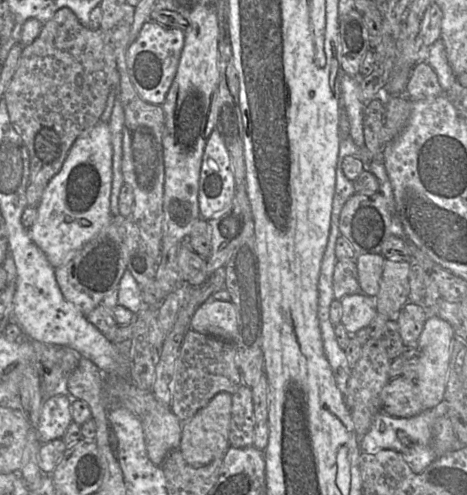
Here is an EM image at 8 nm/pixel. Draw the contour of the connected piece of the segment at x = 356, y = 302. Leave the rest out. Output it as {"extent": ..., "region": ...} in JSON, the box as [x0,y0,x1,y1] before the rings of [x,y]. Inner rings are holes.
{"extent":[339,292,377,334],"region":[[[363,292],[347,295],[339,301],[342,305],[341,324],[350,334],[368,328],[377,315],[375,300]]]}

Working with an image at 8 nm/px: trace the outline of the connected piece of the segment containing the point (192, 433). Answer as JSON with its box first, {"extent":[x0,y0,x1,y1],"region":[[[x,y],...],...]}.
{"extent":[177,392,232,467],"region":[[[226,392],[217,394],[206,407],[183,424],[181,441],[177,449],[191,466],[201,467],[210,464],[216,459],[222,459],[231,446],[229,442],[229,427],[232,396]]]}

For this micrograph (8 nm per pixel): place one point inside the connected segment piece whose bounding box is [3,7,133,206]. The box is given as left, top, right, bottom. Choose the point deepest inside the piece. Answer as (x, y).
(59, 91)

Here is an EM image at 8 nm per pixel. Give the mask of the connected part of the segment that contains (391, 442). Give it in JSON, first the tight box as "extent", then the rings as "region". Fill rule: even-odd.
{"extent":[359,404,446,473],"region":[[[445,404],[426,409],[409,418],[389,416],[384,412],[379,412],[375,415],[368,432],[359,439],[360,449],[366,453],[376,453],[382,450],[396,451],[402,455],[414,473],[421,473],[438,458],[430,442],[432,442],[433,424],[437,417],[443,414],[446,414]]]}

